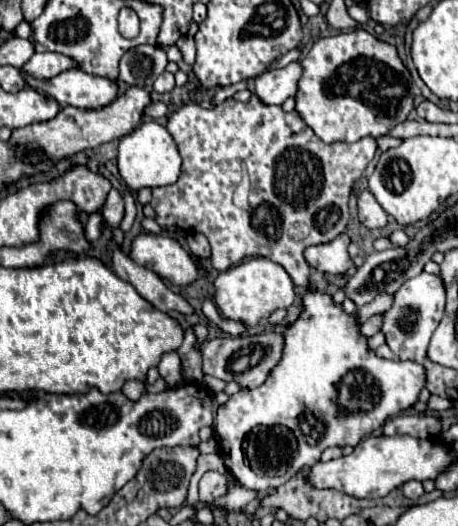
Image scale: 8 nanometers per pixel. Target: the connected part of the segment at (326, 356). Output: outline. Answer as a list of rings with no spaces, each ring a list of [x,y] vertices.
[[[308,292],[304,296],[304,310],[300,314],[300,318],[286,330],[286,346],[284,346],[284,358],[280,360],[280,364],[272,370],[272,374],[266,378],[266,382],[254,390],[240,390],[238,394],[230,396],[230,400],[218,408],[218,414],[216,414],[216,422],[214,422],[214,428],[216,428],[216,434],[220,436],[220,456],[224,458],[224,464],[226,468],[236,476],[236,480],[244,486],[244,488],[250,488],[250,490],[258,490],[262,494],[266,494],[268,490],[274,490],[278,486],[282,486],[284,482],[288,482],[288,478],[292,478],[294,474],[298,474],[302,468],[310,468],[314,466],[316,462],[320,462],[320,454],[326,450],[326,448],[332,448],[332,446],[356,446],[362,438],[370,436],[372,430],[380,428],[386,418],[390,416],[398,416],[402,412],[406,412],[408,408],[412,408],[418,400],[420,400],[420,392],[426,388],[426,368],[414,360],[384,360],[384,358],[378,358],[374,352],[368,350],[366,346],[366,338],[358,334],[358,324],[354,320],[354,316],[350,314],[344,314],[340,306],[334,306],[332,304],[332,298],[328,294],[318,294],[318,292]]]

